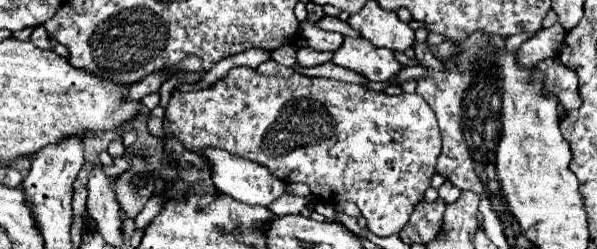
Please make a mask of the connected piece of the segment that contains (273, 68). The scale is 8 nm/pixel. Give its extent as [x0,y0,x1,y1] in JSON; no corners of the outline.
[258,59,294,77]

